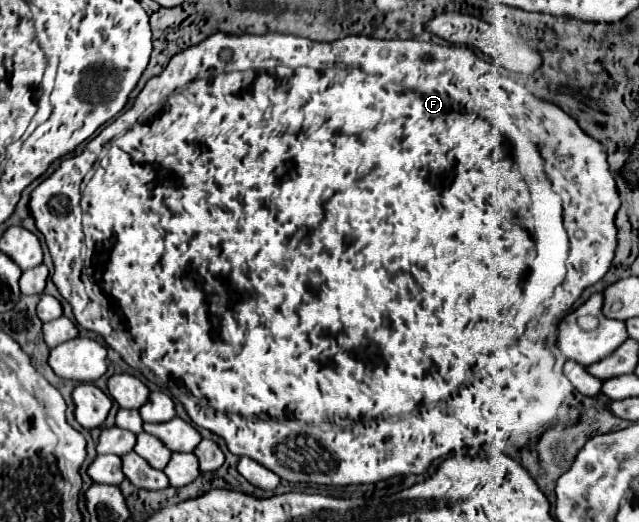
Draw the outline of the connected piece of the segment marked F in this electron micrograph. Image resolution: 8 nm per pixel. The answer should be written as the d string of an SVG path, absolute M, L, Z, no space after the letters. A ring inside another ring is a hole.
M215 32L203 42L175 54L159 76L147 80L131 108L105 126L81 154L61 158L59 168L33 190L29 206L55 264L53 282L73 306L77 324L101 334L131 368L175 396L199 428L221 436L233 454L253 458L290 483L373 484L397 474L425 474L431 462L439 458L465 456L493 462L509 451L511 438L537 432L557 416L567 396L567 384L553 372L555 356L551 350L557 335L553 332L583 290L607 274L617 248L615 214L621 208L621 198L607 166L607 154L603 152L603 144L585 134L559 106L533 96L523 84L465 46L379 40L359 34L335 42L315 42L279 32L265 32L261 36ZM521 134L537 144L539 154L547 162L545 172L561 198L561 220L567 232L565 280L553 288L551 296L557 312L551 312L547 298L531 316L521 314L521 302L533 246L529 226L523 226L523 212L517 212L513 188L527 186L515 156L515 142ZM95 284L101 292L99 300L95 300ZM289 420L317 428L335 428L321 428L325 438L311 436L319 446L297 446L291 430L287 430Z

